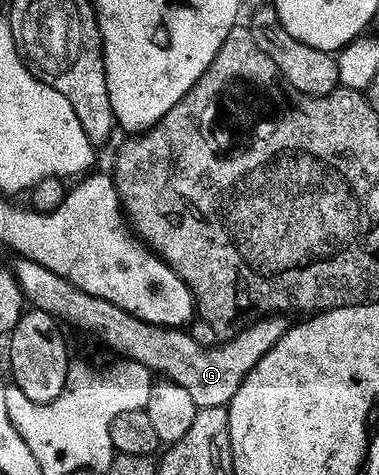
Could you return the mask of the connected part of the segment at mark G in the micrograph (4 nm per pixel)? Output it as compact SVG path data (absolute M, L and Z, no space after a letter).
M24 259L17 262L17 281L26 302L32 308L51 315L62 326L70 325L71 328L94 337L111 352L126 357L126 362L142 365L154 375L162 373L166 382L189 394L198 410L223 409L229 406L249 372L289 334L291 328L290 322L285 322L288 320L284 316L270 315L254 320L250 329L240 330L241 334L238 332L230 336L226 345L205 348L200 340L192 341L191 338L184 337L186 334L182 330L164 329L135 319L135 315L125 313L113 303L93 296L88 288L64 281L37 262Z

